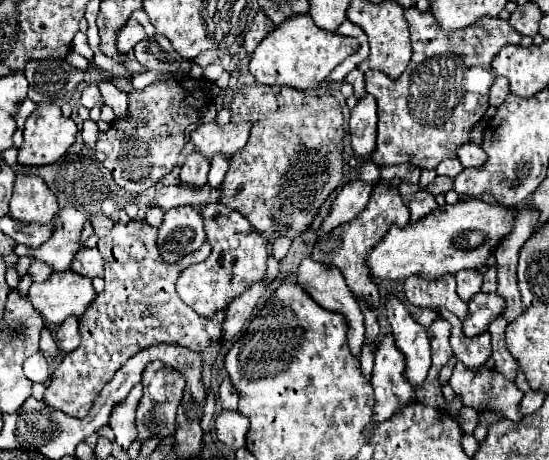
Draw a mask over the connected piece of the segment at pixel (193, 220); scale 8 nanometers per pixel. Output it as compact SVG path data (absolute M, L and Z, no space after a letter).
M178 206L172 208L164 214L164 222L158 228L158 250L160 256L166 264L174 264L180 258L184 258L186 254L198 250L202 244L206 242L206 232L204 232L204 216L200 214L198 208L190 208L190 206Z

